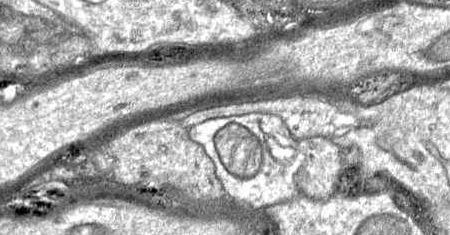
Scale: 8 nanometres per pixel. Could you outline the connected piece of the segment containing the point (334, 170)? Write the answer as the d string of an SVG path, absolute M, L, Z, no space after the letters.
M321 136L298 141L305 156L304 163L295 175L301 194L314 199L326 200L336 192L336 183L343 170L340 147Z

